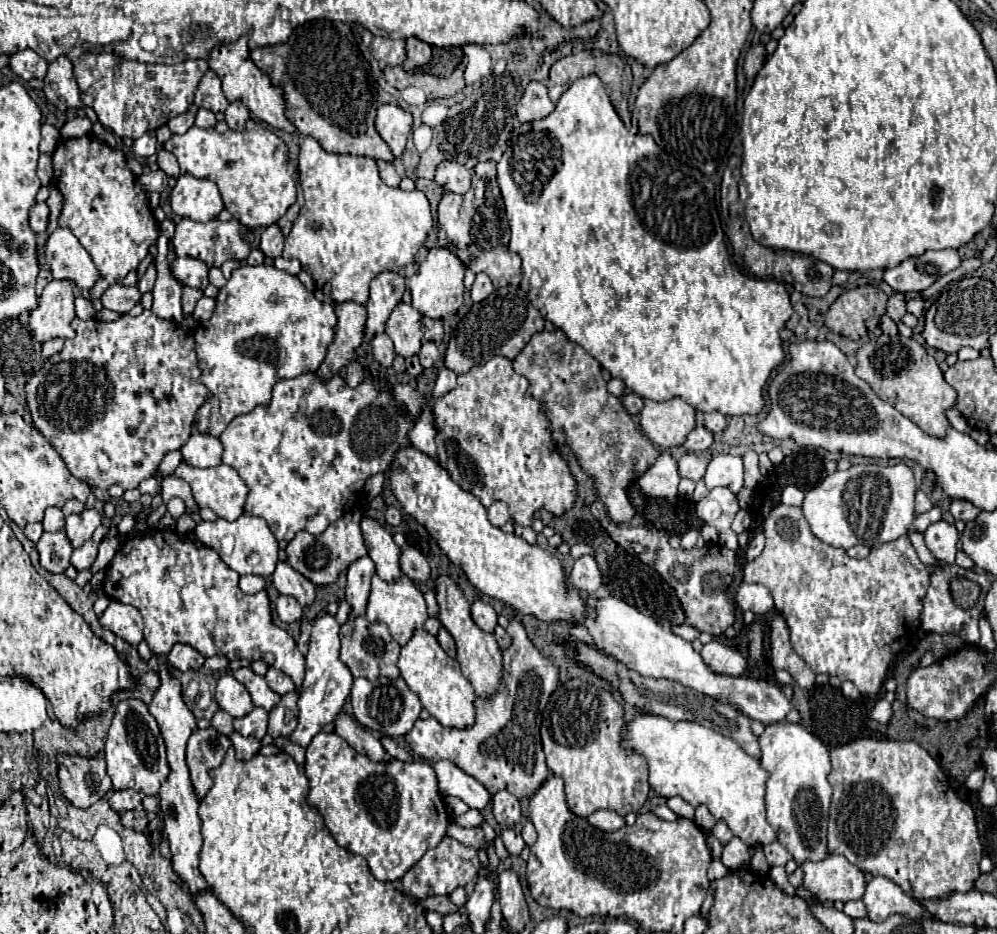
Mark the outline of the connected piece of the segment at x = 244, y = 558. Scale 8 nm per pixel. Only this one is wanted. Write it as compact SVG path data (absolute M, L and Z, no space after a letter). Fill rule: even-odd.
M242 514L234 522L218 518L216 522L200 522L194 532L206 546L216 550L220 554L220 558L232 570L236 570L240 576L244 576L244 574L270 576L274 572L274 568L276 568L278 540L270 532L264 518L256 518L256 516L248 516L248 514Z

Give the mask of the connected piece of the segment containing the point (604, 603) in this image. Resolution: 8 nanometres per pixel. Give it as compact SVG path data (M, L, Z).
M590 594L586 596L584 604L588 608L594 608L594 618L586 612L582 624L588 628L590 636L594 638L596 648L618 658L628 668L640 672L642 676L676 680L682 686L688 686L700 694L706 694L710 698L736 706L748 718L760 720L762 724L774 724L774 722L786 720L786 714L790 712L790 700L784 696L780 686L768 684L764 680L746 678L746 676L734 678L734 676L710 672L710 668L702 662L700 654L694 652L690 642L664 630L660 624L656 624L654 618L644 616L638 608L626 604L624 600L616 596Z

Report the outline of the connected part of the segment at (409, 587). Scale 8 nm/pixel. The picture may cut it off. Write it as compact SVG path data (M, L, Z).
M372 576L372 592L370 592L370 598L368 598L368 610L366 610L366 618L368 622L384 622L392 634L392 638L404 646L414 630L422 628L424 622L428 620L428 612L426 612L426 602L424 602L424 596L422 592L412 584L412 580L408 580L406 576L400 578L398 582L394 584L388 584L384 582L380 576Z

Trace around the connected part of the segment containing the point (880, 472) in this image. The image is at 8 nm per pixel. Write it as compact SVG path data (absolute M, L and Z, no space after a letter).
M904 462L888 466L860 464L844 472L836 470L822 484L808 490L802 512L812 534L824 544L844 550L856 544L874 548L908 534L914 520L914 492L916 482Z

